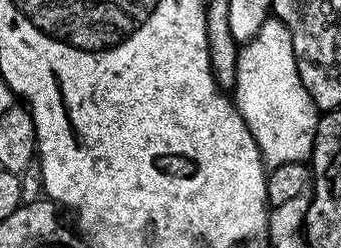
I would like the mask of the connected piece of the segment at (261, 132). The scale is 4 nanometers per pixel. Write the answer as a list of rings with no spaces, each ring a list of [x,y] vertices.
[[[276,17],[263,21],[253,39],[240,48],[235,102],[259,145],[266,168],[303,163],[312,156],[319,112],[299,77],[293,34]]]

